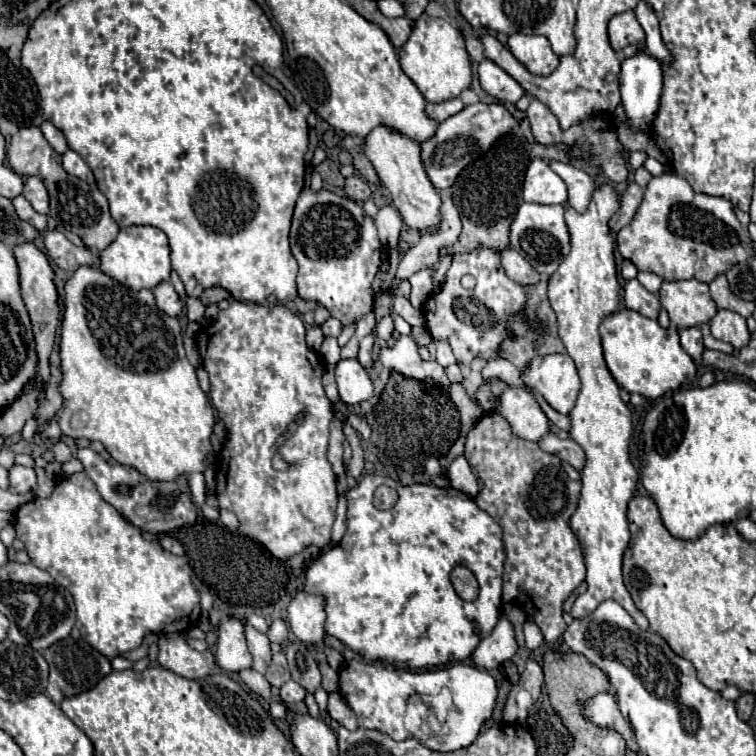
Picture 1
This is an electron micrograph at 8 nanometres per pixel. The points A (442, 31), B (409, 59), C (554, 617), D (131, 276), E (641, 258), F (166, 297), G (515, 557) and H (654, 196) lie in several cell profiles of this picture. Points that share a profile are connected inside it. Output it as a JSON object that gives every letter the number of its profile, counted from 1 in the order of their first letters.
{"A":1,"B":1,"C":2,"D":3,"E":4,"F":5,"G":2,"H":4}

